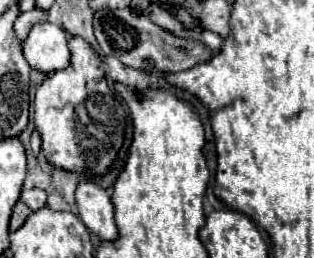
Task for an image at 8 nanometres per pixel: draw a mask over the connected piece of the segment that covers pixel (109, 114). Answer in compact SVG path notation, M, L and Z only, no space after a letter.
M71 38L71 66L47 74L47 80L37 88L33 122L41 136L41 150L47 162L65 172L87 176L103 176L125 142L127 114L119 108L105 82L105 72L97 52L83 40Z

